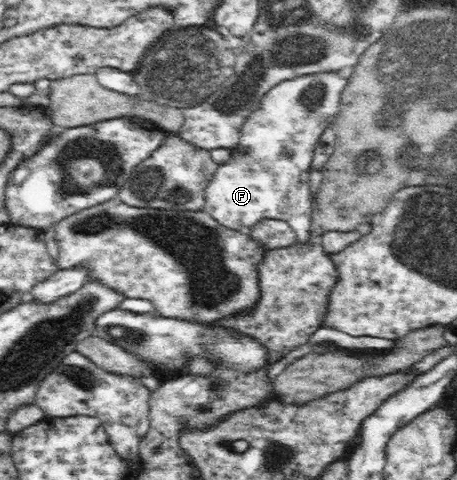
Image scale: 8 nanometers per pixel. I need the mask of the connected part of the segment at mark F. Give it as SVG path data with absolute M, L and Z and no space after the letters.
M349 71L315 72L285 80L269 89L261 99L257 111L244 120L237 146L231 148L231 158L217 168L212 180L205 186L205 208L221 227L233 231L249 230L263 219L284 220L295 232L298 242L308 243L311 226L313 194L309 175L313 152L319 144L319 136L330 126L341 110L340 96L348 85Z

